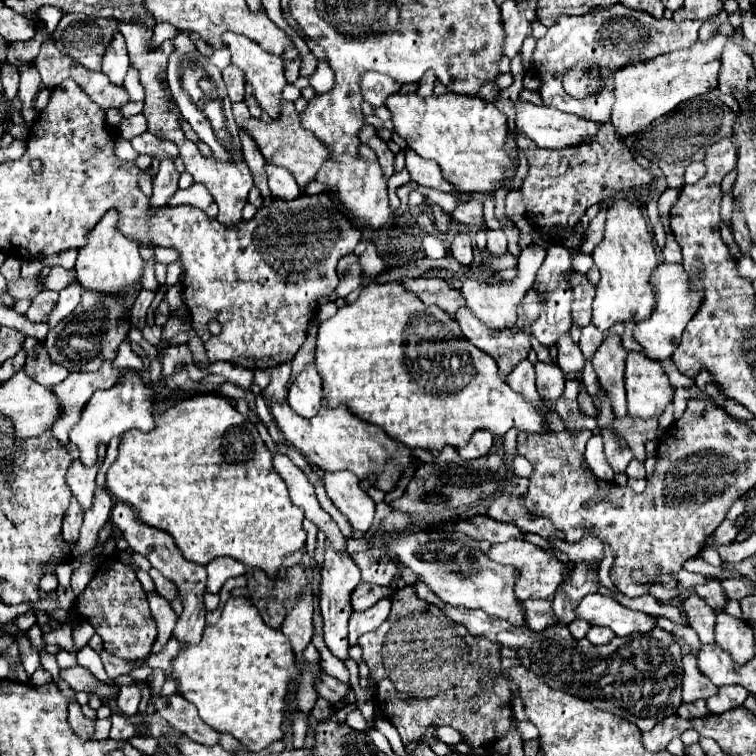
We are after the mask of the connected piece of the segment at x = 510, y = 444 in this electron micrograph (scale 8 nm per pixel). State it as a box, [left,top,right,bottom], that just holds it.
[503,428,519,456]

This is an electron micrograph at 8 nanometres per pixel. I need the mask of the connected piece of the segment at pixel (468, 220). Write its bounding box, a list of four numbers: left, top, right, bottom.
[451,200,483,226]

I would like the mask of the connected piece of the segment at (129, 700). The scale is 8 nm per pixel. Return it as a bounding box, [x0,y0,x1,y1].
[117,682,147,714]

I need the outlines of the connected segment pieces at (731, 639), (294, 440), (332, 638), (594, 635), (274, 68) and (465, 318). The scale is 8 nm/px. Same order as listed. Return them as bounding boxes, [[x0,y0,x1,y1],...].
[[715,612,755,664],[269,398,411,492],[321,548,361,660],[587,626,615,646],[223,32,287,118],[455,306,531,378]]

